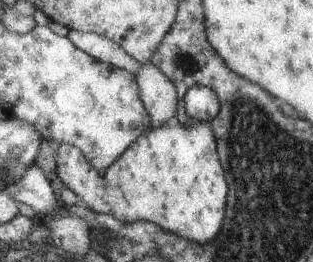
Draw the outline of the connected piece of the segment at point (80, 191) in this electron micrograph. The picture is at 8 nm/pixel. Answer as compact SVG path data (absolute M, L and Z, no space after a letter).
M197 122L193 127L178 123L152 128L140 137L105 173L98 172L76 145L60 145L56 151L57 174L64 186L100 214L111 214L125 224L148 221L168 232L195 243L208 244L220 234L227 218L229 184L227 170L219 157L217 138L210 123Z

